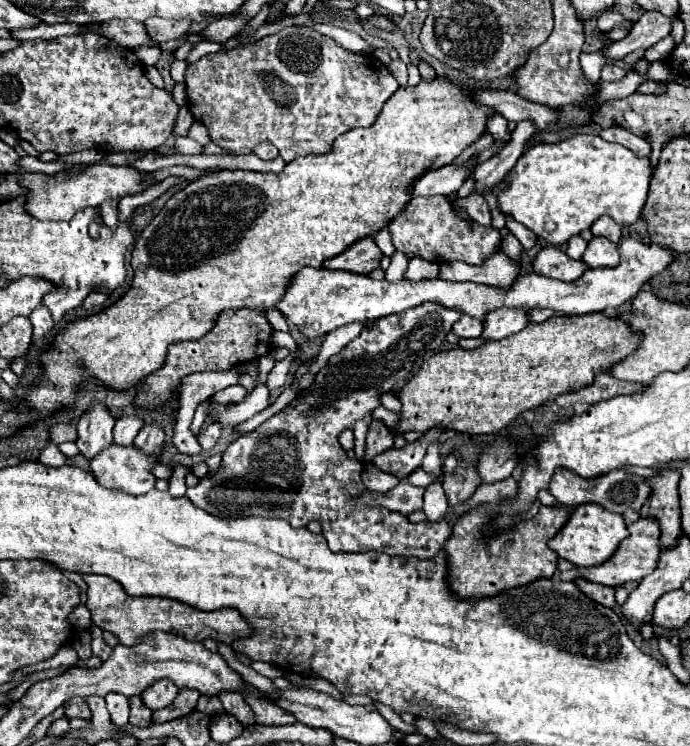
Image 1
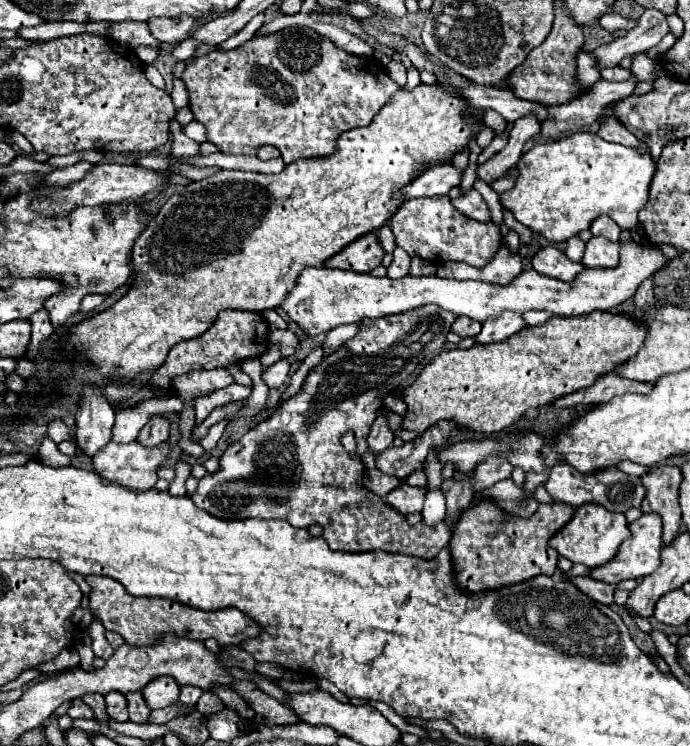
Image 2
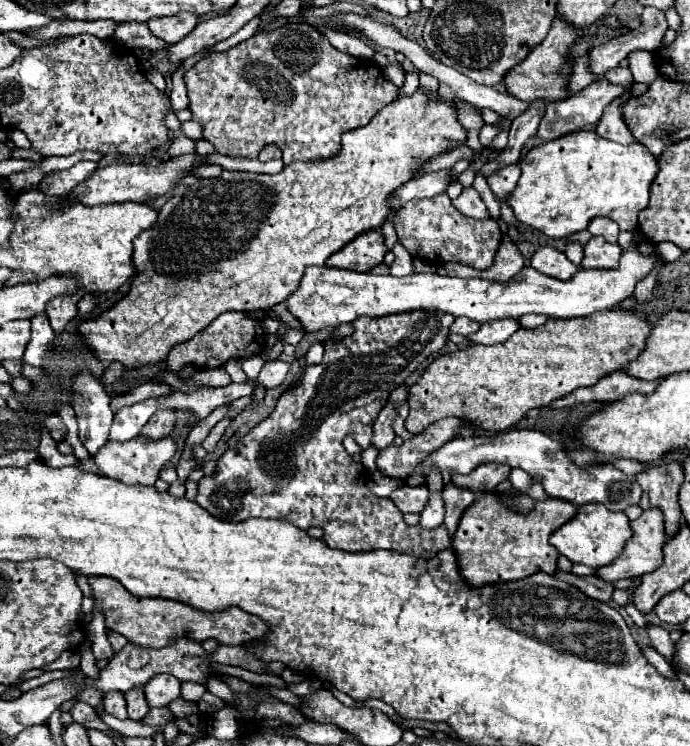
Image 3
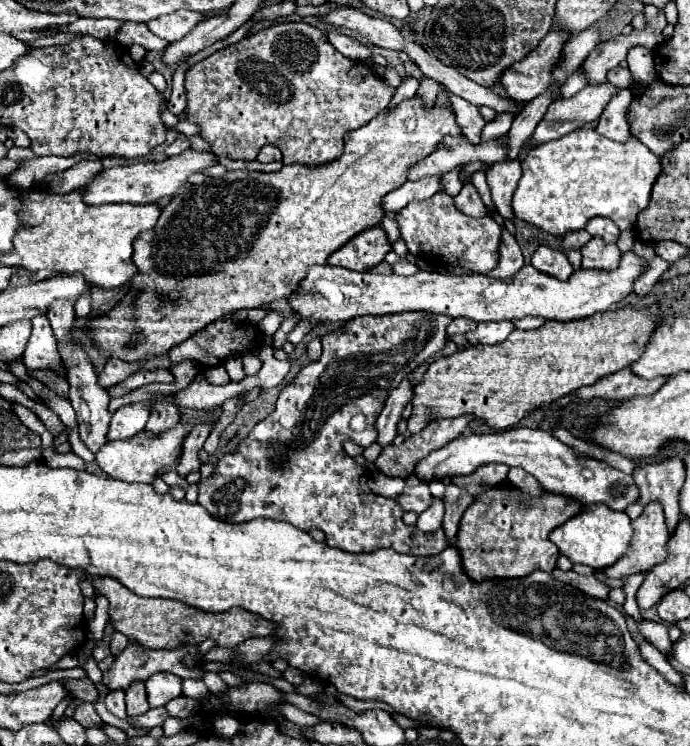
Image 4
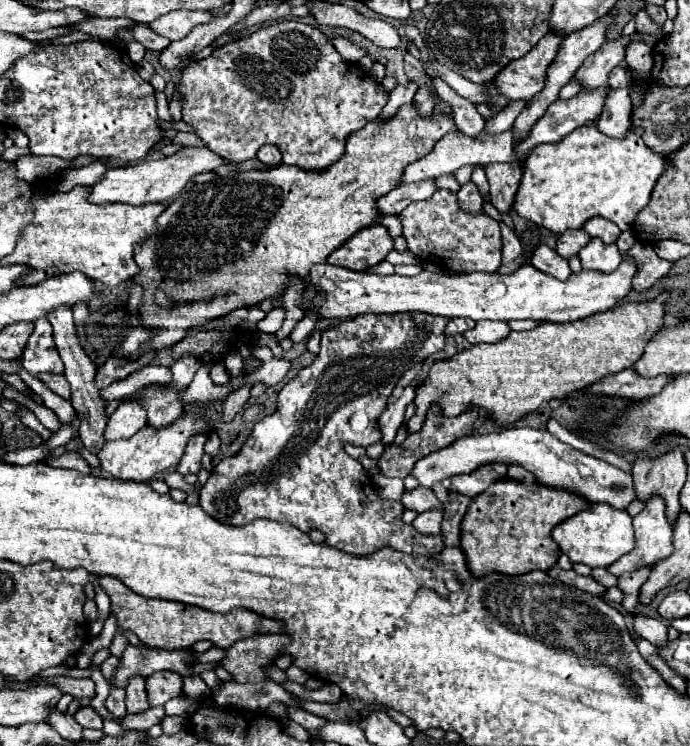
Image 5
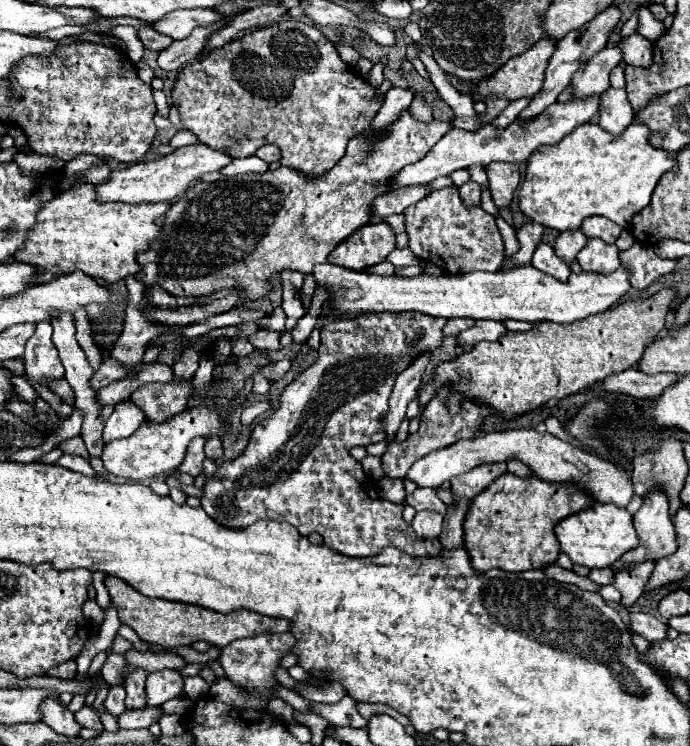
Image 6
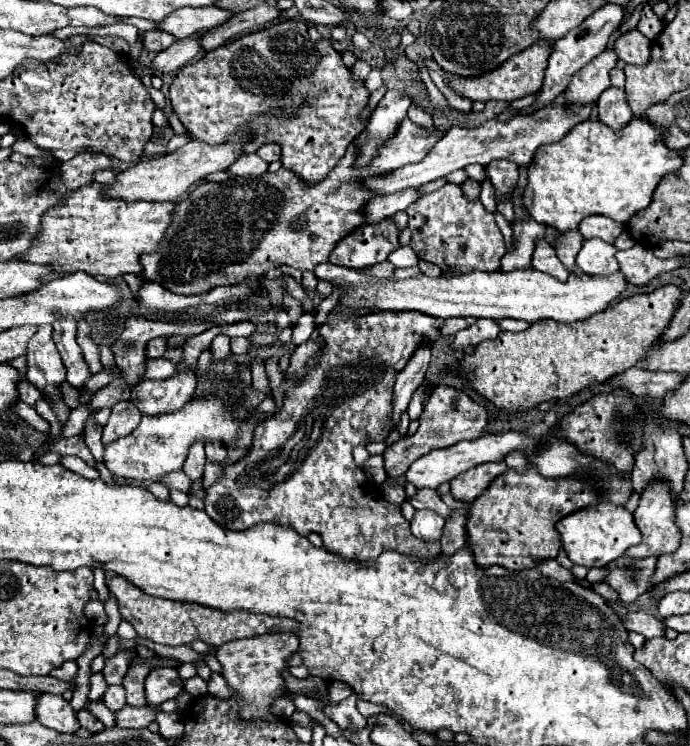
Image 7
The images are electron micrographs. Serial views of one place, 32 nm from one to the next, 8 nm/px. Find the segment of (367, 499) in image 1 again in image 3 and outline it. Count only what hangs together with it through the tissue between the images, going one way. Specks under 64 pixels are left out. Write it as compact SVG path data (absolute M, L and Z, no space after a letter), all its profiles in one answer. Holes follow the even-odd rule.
M404 484L402 488L394 490L388 498L398 506L400 512L422 512L424 506L426 506L426 500L428 500L428 488L426 486L408 486Z

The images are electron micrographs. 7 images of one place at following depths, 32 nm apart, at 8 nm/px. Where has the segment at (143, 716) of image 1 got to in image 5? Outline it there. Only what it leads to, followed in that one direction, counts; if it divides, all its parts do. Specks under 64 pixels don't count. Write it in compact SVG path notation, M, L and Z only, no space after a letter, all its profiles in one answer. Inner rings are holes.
M136 676L126 686L126 708L128 708L128 714L138 714L138 712L144 712L146 708L150 708L148 700L146 700L144 678Z

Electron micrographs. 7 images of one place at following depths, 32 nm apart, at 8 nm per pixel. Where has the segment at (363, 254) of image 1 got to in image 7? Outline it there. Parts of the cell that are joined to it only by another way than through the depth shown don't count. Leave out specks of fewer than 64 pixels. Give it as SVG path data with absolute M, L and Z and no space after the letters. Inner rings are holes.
M382 220L372 226L356 228L340 240L332 250L330 262L354 270L384 262L392 250L398 248L398 228L392 220Z

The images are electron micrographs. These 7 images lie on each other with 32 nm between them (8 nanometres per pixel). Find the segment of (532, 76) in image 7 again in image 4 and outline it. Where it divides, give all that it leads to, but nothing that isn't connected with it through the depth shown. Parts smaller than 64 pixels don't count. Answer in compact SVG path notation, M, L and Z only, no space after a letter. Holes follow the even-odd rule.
M552 24L546 38L528 56L502 74L504 94L518 102L530 102L534 96L546 92L550 86L550 68L554 68L558 56L562 56L562 48L570 36L566 28Z

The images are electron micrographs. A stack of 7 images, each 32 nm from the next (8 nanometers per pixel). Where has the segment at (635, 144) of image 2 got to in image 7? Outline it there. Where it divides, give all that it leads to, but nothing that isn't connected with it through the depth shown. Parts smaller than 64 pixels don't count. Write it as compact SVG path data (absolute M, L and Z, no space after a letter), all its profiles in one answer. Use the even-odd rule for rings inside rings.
M608 88L600 98L598 98L598 118L602 124L606 124L612 130L624 128L626 122L634 118L626 94L620 88Z

